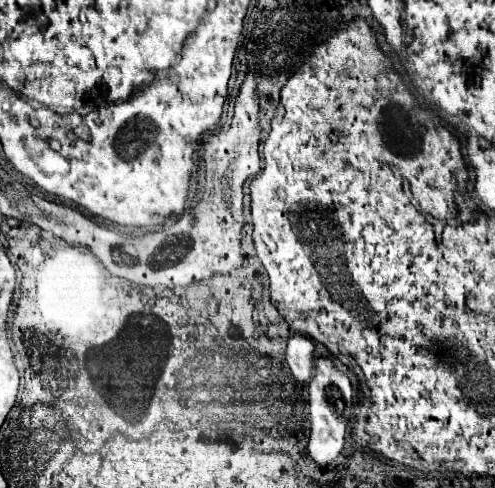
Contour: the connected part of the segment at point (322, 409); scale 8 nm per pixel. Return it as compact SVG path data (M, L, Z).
M316 358L314 364L314 376L308 382L310 392L310 440L308 440L308 452L312 460L318 466L332 464L342 450L346 448L346 426L352 416L354 406L354 388L350 384L350 378L336 368L336 364L330 358Z

